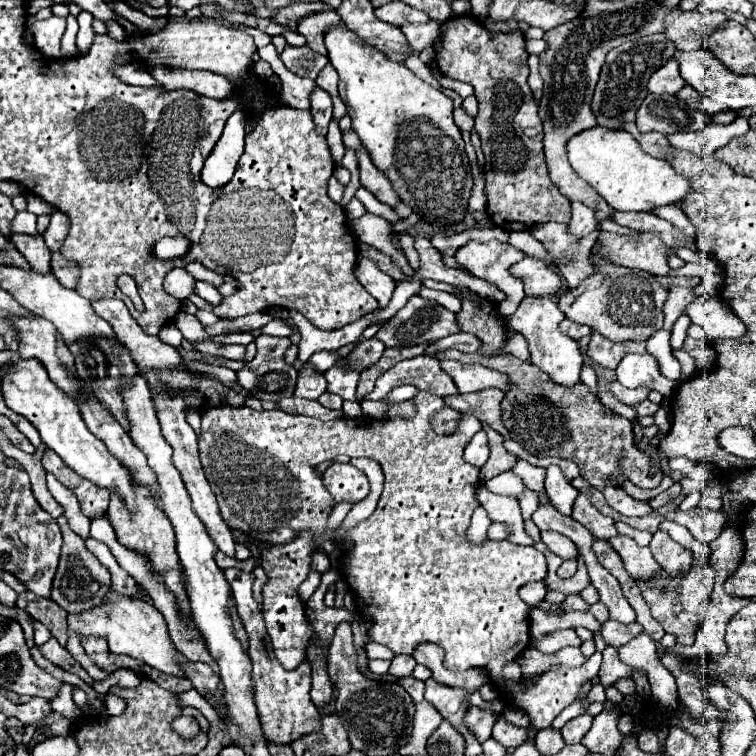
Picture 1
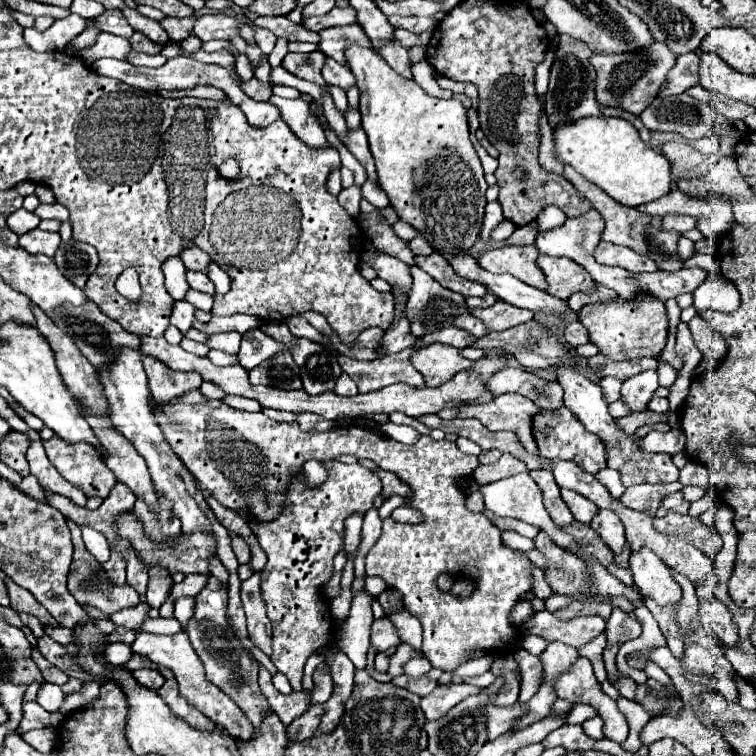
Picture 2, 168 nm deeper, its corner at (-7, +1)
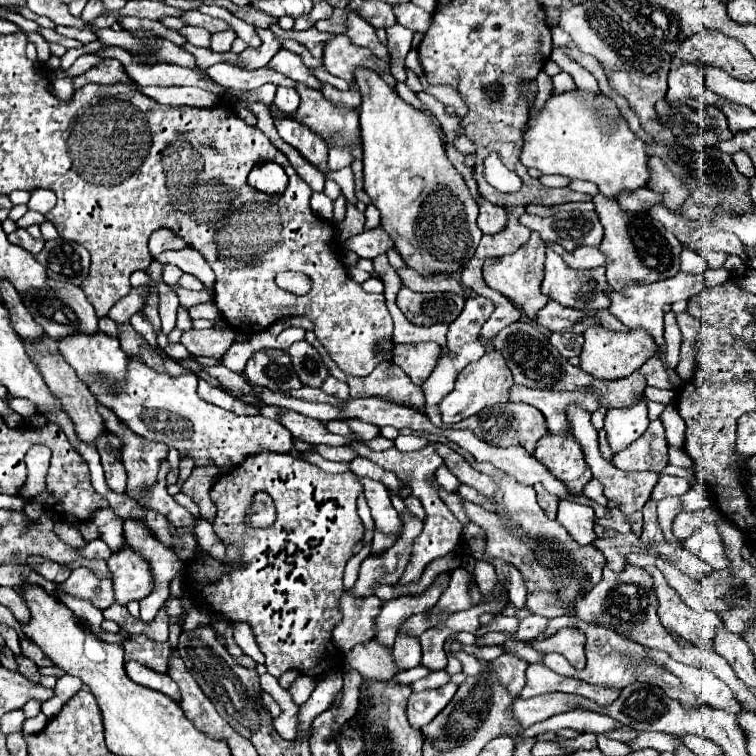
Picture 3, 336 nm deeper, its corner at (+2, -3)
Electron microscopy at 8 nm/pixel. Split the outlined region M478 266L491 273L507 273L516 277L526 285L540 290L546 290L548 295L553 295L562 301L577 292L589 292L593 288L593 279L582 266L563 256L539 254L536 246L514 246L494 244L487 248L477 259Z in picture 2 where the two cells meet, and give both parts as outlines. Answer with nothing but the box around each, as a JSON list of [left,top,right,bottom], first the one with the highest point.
[[478,244,548,290],[536,254,593,301]]

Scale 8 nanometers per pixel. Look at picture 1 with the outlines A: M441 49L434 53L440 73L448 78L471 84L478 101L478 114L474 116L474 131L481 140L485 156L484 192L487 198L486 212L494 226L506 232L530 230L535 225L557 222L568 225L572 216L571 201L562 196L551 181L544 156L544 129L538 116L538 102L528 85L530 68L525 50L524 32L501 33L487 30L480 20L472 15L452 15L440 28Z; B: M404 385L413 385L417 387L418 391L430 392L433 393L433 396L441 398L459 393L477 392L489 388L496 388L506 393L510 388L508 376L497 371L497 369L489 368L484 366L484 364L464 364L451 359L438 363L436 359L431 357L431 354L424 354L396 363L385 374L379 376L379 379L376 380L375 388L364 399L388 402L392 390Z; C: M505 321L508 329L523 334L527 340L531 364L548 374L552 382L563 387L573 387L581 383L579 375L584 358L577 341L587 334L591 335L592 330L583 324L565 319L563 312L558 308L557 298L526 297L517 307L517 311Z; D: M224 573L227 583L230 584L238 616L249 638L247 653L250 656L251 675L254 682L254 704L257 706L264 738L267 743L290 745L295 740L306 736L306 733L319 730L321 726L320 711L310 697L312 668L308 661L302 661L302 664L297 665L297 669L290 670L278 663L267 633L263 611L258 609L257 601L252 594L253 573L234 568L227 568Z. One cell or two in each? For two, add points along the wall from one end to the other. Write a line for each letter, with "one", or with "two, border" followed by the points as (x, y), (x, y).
A: one
B: two, border (440, 363), (440, 367), (450, 377), (460, 392)
C: two, border (564, 318), (558, 328), (565, 335), (576, 341)
D: one

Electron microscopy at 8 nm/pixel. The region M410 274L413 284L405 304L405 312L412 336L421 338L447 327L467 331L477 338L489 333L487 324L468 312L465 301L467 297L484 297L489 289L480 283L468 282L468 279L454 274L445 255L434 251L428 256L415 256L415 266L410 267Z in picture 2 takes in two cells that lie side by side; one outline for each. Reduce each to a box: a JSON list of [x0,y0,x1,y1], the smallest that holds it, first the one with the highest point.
[[415,251,489,298],[405,266,489,338]]

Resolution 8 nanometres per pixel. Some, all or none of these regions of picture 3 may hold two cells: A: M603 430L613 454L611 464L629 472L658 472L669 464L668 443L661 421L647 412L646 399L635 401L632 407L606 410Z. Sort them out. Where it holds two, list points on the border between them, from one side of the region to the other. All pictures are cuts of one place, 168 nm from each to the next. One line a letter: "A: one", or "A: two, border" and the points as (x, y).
A: two, border (651, 418), (644, 431), (613, 456)

